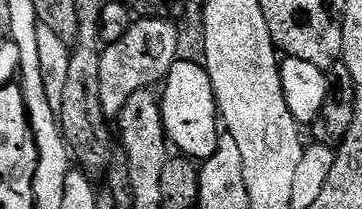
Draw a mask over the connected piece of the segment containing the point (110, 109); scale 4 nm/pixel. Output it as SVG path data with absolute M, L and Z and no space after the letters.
M144 17L135 20L130 26L128 35L124 35L124 39L107 45L101 50L100 107L107 119L121 118L124 103L128 103L128 99L132 99L132 95L136 91L157 86L157 81L158 84L165 82L174 62L180 57L180 53L178 53L178 29L173 25L174 23L173 20L165 17Z

